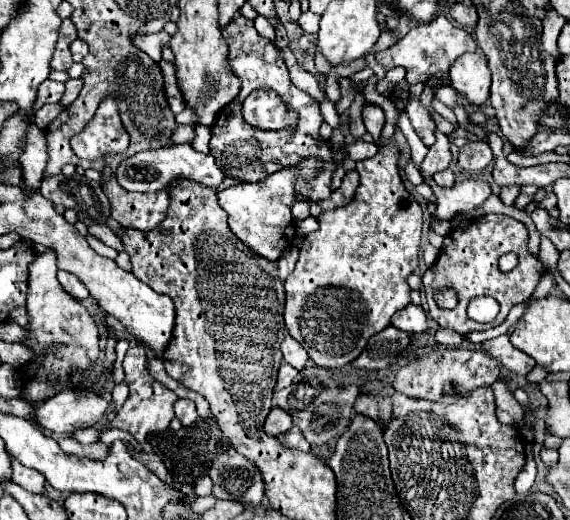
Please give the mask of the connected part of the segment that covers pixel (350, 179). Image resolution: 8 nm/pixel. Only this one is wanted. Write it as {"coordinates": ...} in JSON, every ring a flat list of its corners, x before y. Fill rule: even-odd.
{"coordinates":[[349,170,345,172,345,178,341,182,341,186,331,194,331,198,319,202,319,206,323,210,331,210,331,208,341,208,341,206,347,206,351,200,353,200,353,194,359,186,359,174,355,170]]}

